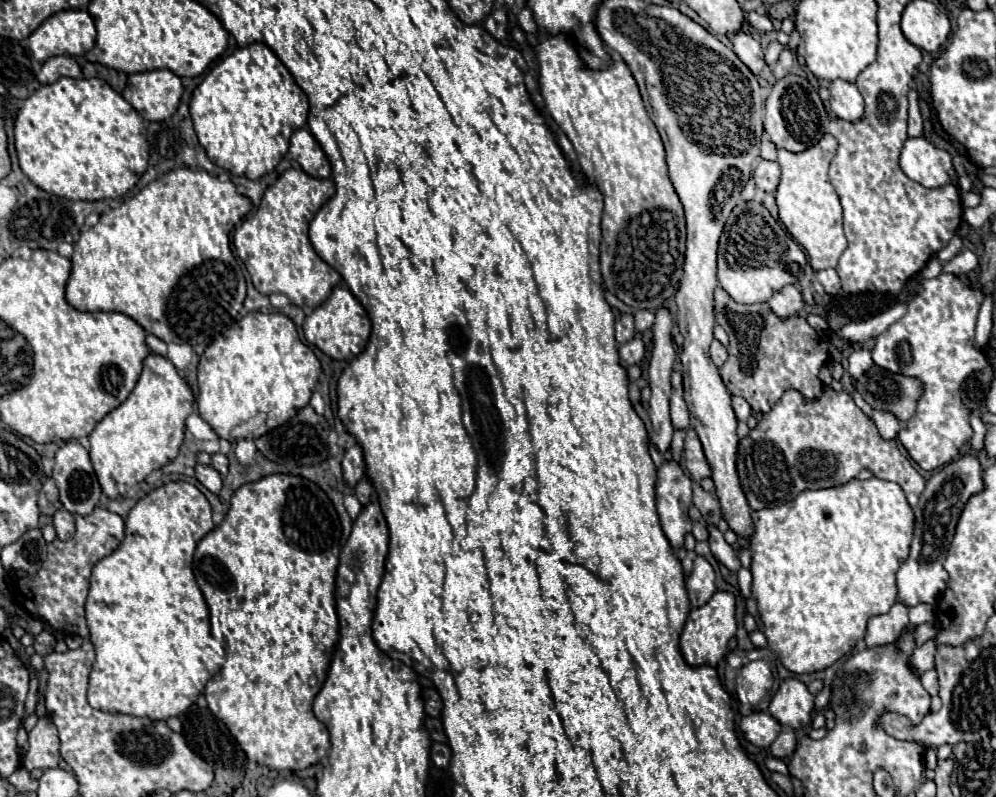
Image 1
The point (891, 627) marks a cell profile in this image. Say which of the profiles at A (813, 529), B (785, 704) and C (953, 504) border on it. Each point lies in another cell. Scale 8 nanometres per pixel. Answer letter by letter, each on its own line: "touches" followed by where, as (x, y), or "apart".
A: touches (877, 614)
B: apart
C: touches (903, 603)

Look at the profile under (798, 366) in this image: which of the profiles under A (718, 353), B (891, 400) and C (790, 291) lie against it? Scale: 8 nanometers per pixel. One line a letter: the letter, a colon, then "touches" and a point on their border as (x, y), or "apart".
A: touches (726, 359)
B: apart
C: touches (778, 315)

